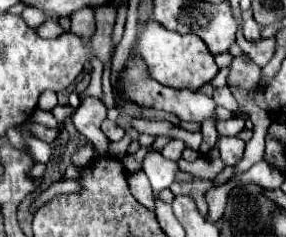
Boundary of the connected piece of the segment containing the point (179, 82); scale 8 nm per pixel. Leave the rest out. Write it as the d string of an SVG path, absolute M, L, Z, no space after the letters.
M147 21L141 27L139 39L137 39L137 53L149 65L151 77L157 79L161 85L167 85L173 89L197 91L199 87L209 83L219 71L213 55L207 51L207 45L197 35L181 35L165 29L155 21Z

